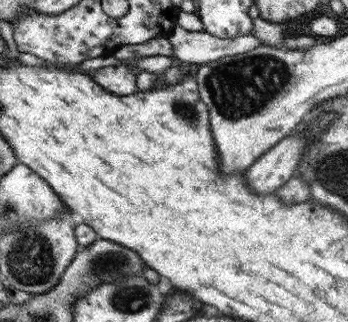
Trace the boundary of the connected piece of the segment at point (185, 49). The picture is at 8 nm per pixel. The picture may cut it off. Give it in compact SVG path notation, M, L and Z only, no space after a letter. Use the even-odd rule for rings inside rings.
M176 24L167 39L172 46L172 56L175 62L212 63L225 56L232 56L248 52L262 42L253 33L236 38L218 38L206 31L190 32Z

